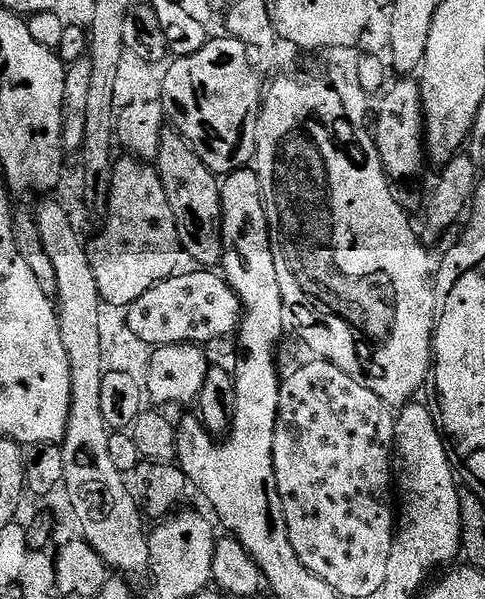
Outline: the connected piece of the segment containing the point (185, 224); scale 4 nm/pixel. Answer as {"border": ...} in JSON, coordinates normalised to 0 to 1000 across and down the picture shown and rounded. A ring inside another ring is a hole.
{"border":[[[342,212],[330,222],[330,244],[318,264],[330,287],[334,312],[342,312],[342,332],[351,332],[351,352],[363,361],[371,407],[412,446],[445,446],[462,427],[458,364],[454,361],[454,311],[447,290],[425,279],[404,257],[404,247],[361,212]]]}

